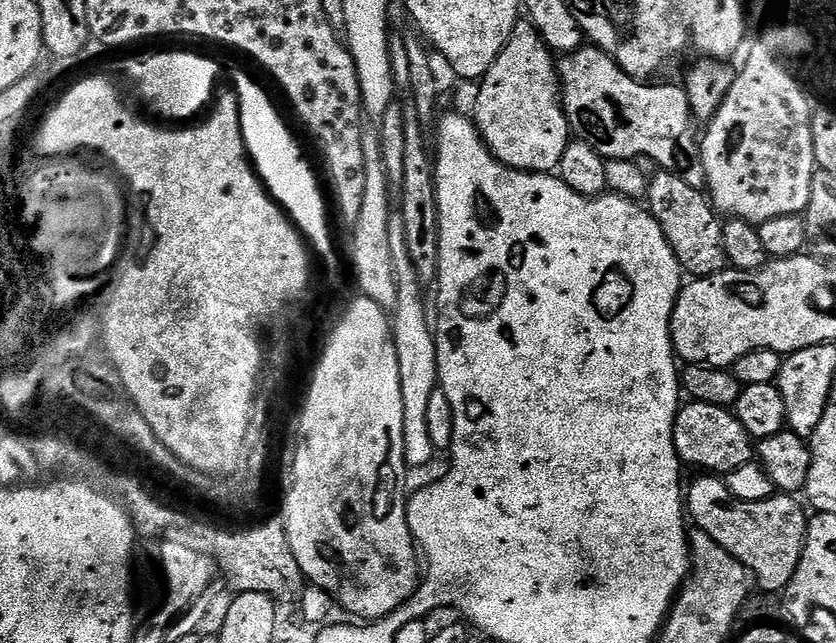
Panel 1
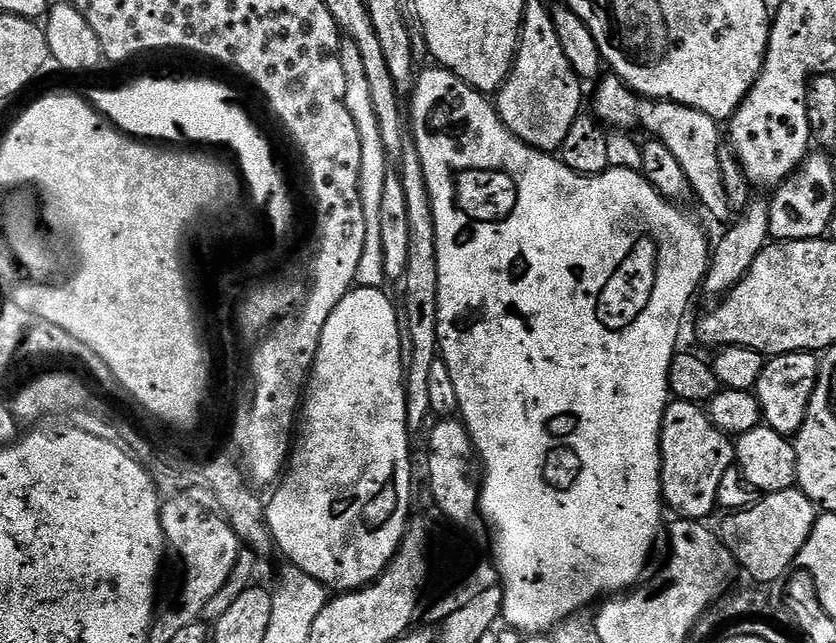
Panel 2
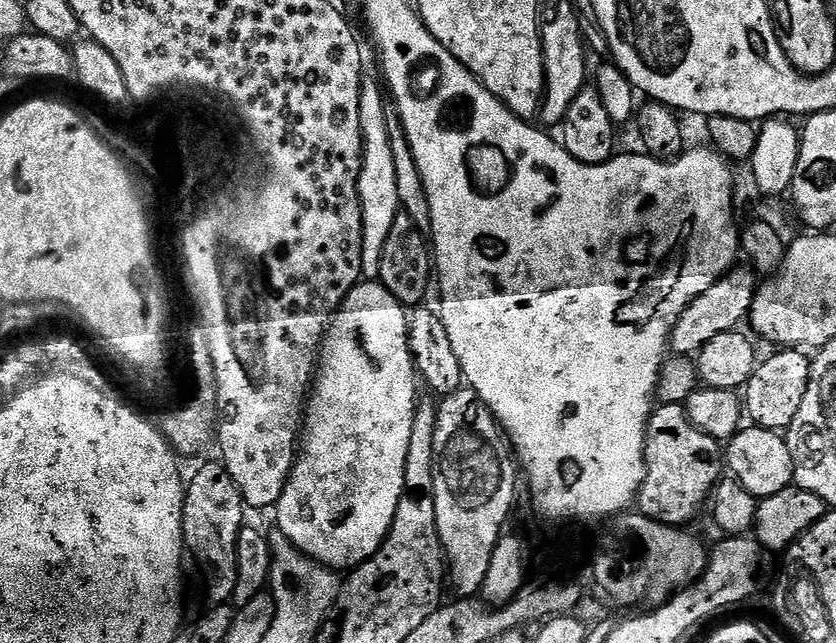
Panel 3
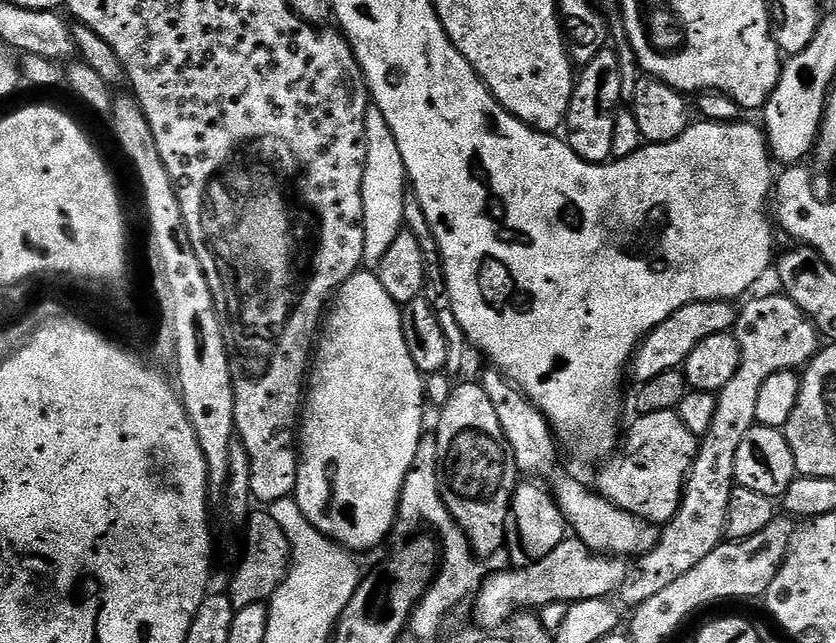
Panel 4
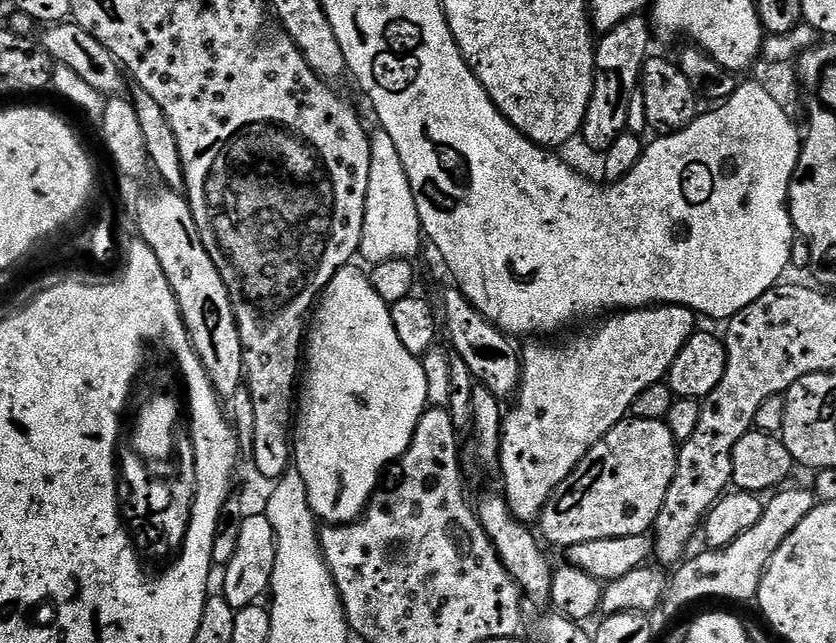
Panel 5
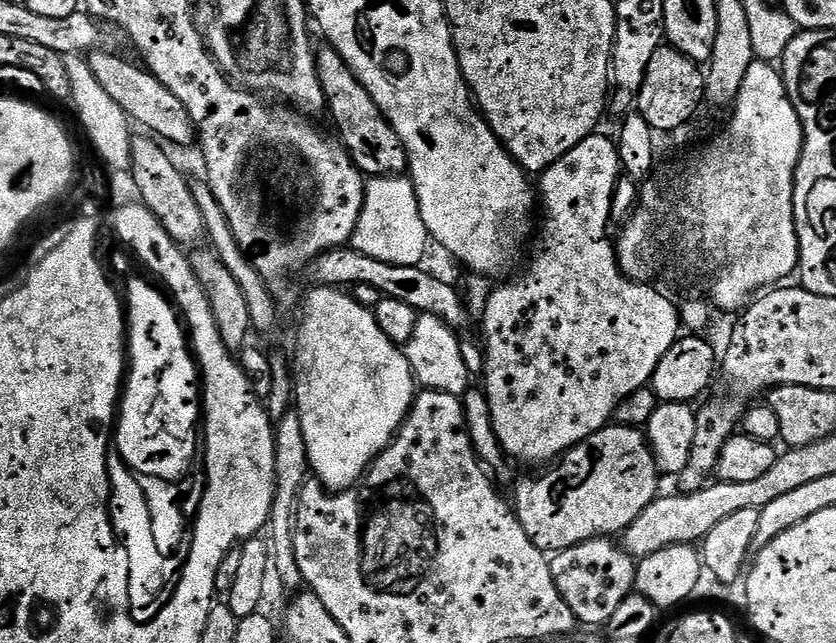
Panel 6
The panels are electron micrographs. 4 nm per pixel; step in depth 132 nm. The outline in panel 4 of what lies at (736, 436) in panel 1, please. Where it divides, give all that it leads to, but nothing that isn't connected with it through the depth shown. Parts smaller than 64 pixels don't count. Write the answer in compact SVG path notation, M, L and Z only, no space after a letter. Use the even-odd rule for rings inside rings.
M679 411L636 416L633 421L628 428L628 441L625 442L624 449L620 453L617 451L607 461L609 464L601 470L600 477L596 480L595 491L614 506L644 520L649 526L663 526L670 518L674 518L680 505L684 482L688 479L688 471L696 457L698 438L686 430L686 422L682 422Z

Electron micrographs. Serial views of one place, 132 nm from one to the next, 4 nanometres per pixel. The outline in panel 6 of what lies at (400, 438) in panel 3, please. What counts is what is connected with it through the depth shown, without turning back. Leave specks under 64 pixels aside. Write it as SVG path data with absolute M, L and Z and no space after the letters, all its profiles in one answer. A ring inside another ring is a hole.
M316 286L313 289L304 304L304 321L296 336L294 408L306 437L309 469L325 488L343 492L357 483L373 460L392 443L412 408L418 383L405 349L386 338L373 309L360 305L343 287Z

